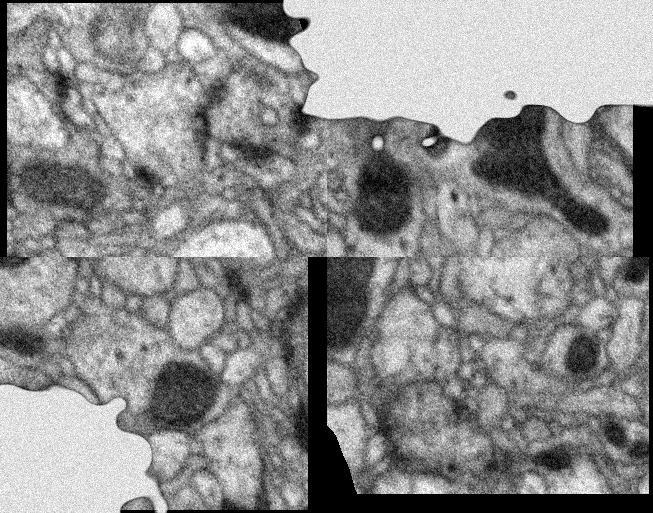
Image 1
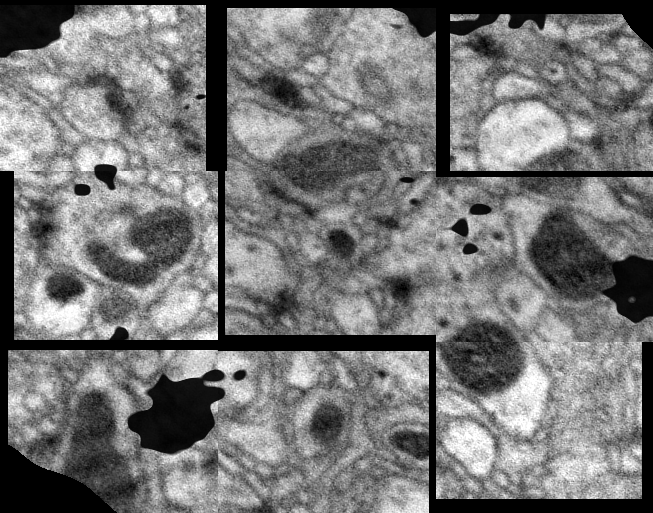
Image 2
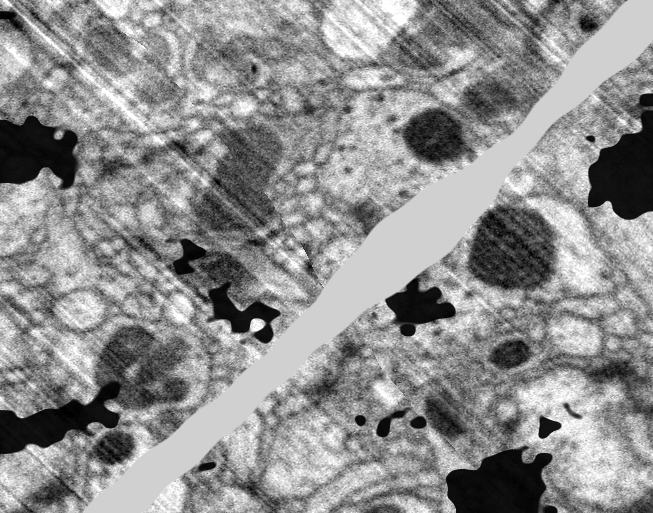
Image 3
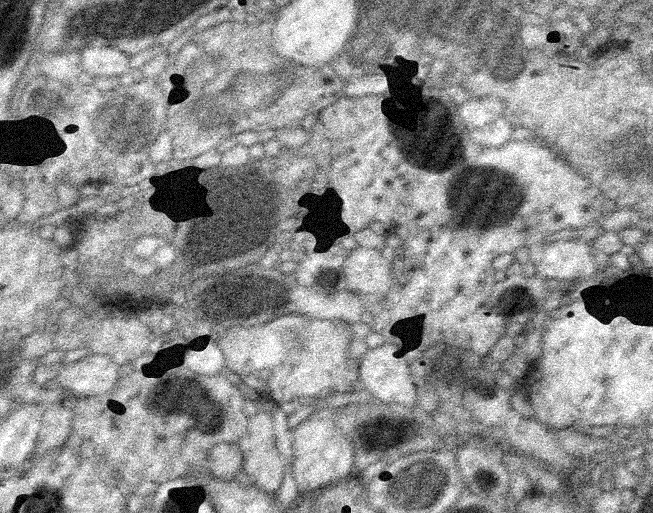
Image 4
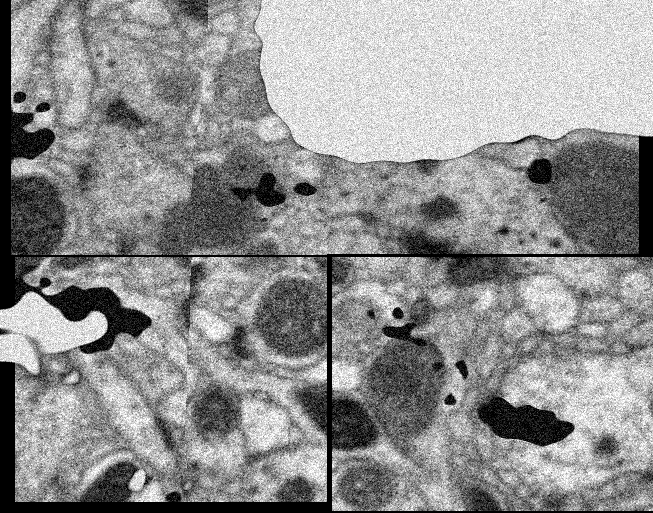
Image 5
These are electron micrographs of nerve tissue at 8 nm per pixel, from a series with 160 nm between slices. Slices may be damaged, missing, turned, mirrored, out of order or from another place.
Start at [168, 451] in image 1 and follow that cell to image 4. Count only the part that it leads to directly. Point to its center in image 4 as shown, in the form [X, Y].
[263, 467]

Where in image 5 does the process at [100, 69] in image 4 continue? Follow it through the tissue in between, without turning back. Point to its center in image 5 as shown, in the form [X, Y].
[146, 9]

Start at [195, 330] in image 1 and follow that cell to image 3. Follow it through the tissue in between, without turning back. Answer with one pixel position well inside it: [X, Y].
[84, 310]

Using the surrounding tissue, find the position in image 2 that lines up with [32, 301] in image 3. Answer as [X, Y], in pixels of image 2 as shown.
[52, 121]

